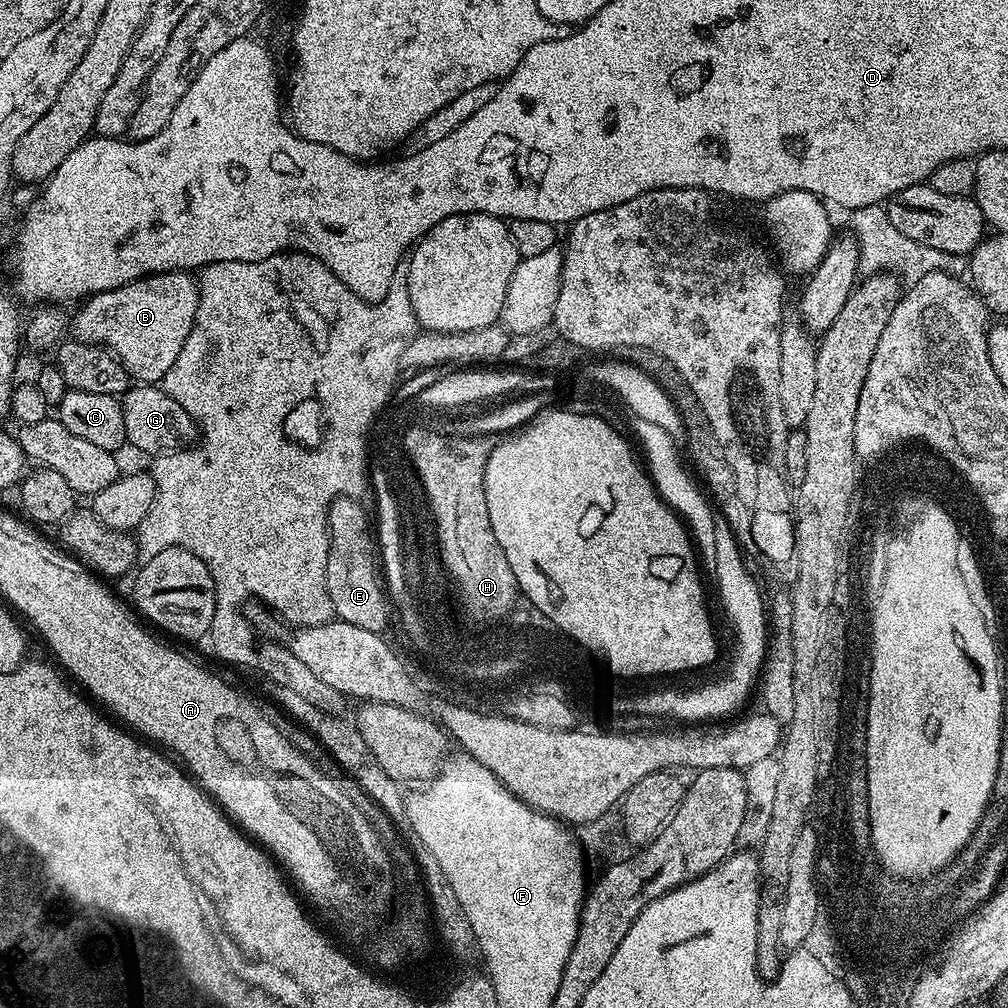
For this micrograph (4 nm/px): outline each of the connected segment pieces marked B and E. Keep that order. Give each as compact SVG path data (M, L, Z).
M161 272L154 276L145 276L142 280L131 280L126 286L118 286L114 290L97 292L96 295L87 297L77 307L81 308L77 310L76 317L71 317L70 332L83 344L96 344L99 348L108 349L137 385L156 386L163 381L170 366L178 362L178 354L182 354L182 346L186 346L186 338L190 338L190 330L198 314L199 297L197 281L187 272Z
M339 496L336 501L328 508L328 533L330 534L330 554L326 558L326 590L330 594L330 602L335 619L350 622L350 626L362 626L362 630L383 633L384 627L388 624L388 610L390 612L390 601L385 589L385 579L382 575L381 561L378 559L377 537L374 535L374 520L366 509L360 505L361 501L354 496Z

